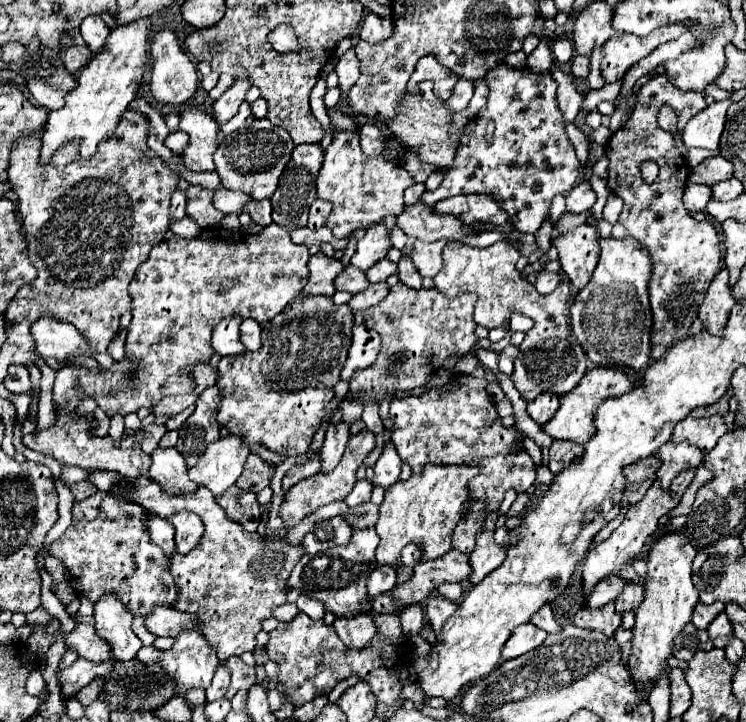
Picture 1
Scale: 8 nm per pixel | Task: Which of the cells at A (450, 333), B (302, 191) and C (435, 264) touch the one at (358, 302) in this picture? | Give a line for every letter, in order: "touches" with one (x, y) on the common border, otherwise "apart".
A: touches (379, 302)
B: apart
C: apart

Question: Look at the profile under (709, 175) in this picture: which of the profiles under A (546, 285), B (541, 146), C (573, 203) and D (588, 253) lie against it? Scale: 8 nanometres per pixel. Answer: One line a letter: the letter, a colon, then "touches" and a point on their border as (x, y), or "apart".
A: apart
B: apart
C: apart
D: apart

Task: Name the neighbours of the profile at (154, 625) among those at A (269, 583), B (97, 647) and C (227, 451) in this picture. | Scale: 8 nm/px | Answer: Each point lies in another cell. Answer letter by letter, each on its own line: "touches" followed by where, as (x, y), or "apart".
A: touches (187, 612)
B: apart
C: apart

